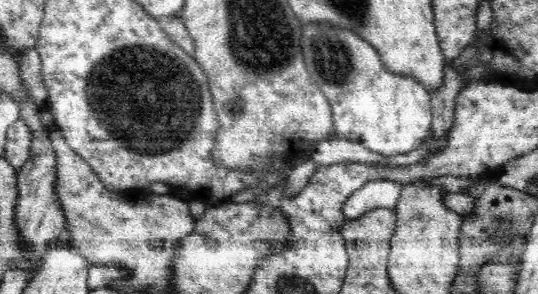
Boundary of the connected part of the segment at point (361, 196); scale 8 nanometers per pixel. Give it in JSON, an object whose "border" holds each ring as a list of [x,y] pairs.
{"border":[[[389,180],[366,182],[343,204],[343,215],[346,220],[351,221],[374,208],[394,209],[404,186],[406,184]]]}

